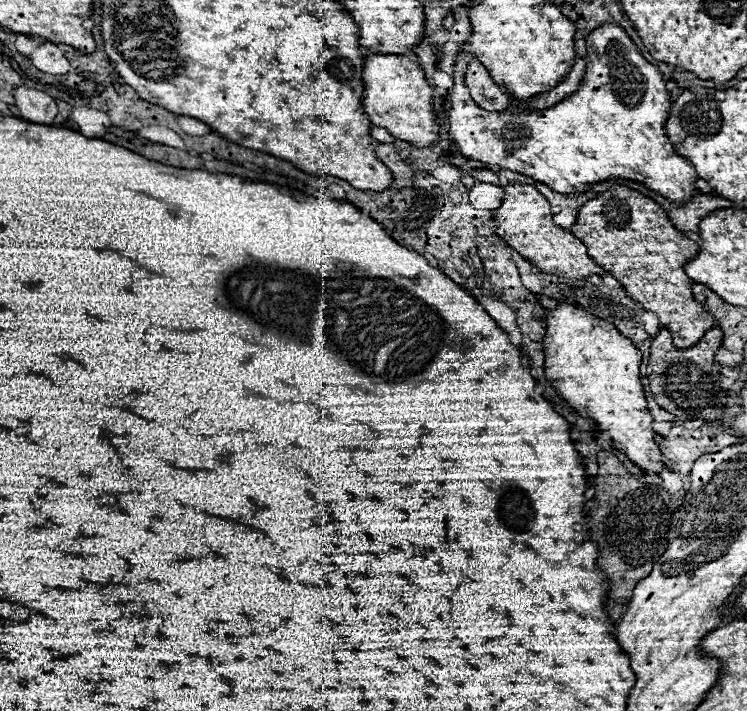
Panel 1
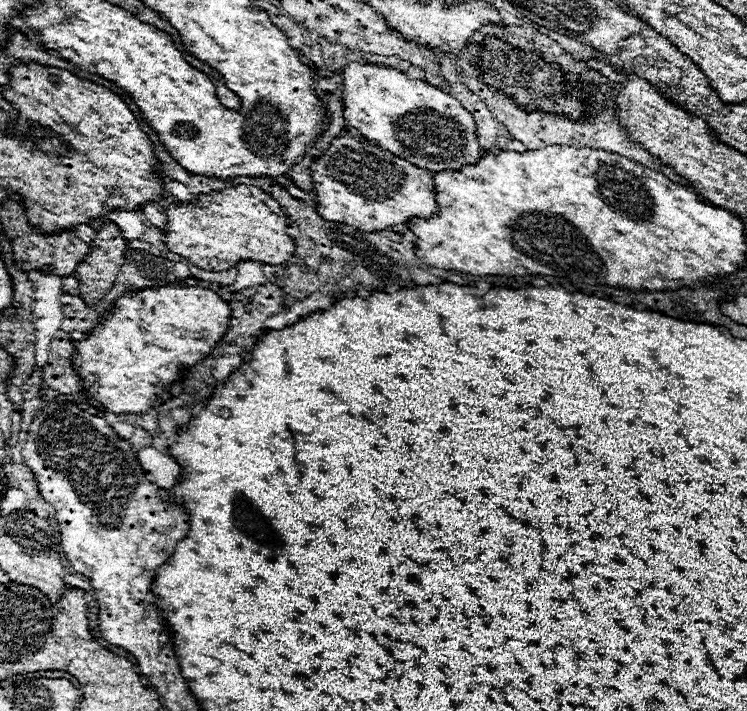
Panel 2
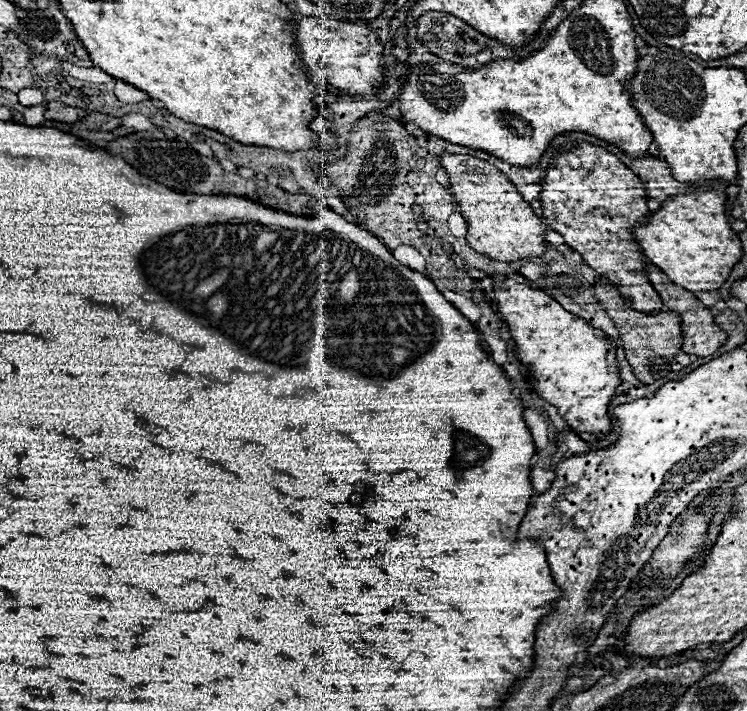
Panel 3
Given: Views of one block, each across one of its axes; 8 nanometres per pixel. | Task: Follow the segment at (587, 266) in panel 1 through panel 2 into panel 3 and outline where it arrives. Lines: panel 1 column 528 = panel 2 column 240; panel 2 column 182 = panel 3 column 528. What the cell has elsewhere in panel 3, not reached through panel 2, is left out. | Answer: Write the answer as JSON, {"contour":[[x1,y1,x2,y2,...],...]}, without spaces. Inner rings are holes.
{"contour":[[442,154,440,162,450,174,450,192,456,196,462,216,470,224,466,240,476,252,492,260,516,262,522,258,542,256,550,248,544,240,548,226,536,216,530,204,518,194,516,186,496,166,486,160,460,154]]}

